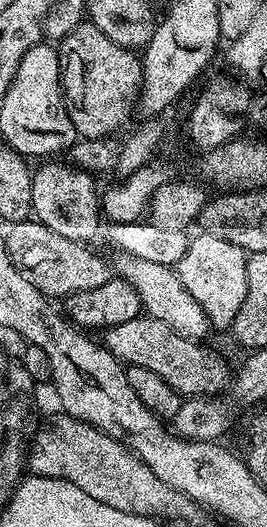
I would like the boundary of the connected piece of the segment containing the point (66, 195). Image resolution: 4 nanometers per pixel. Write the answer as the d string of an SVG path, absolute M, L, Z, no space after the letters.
M44 162L32 173L32 216L47 226L54 234L68 238L78 244L92 242L102 232L102 196L96 192L93 173L82 168L64 164Z

